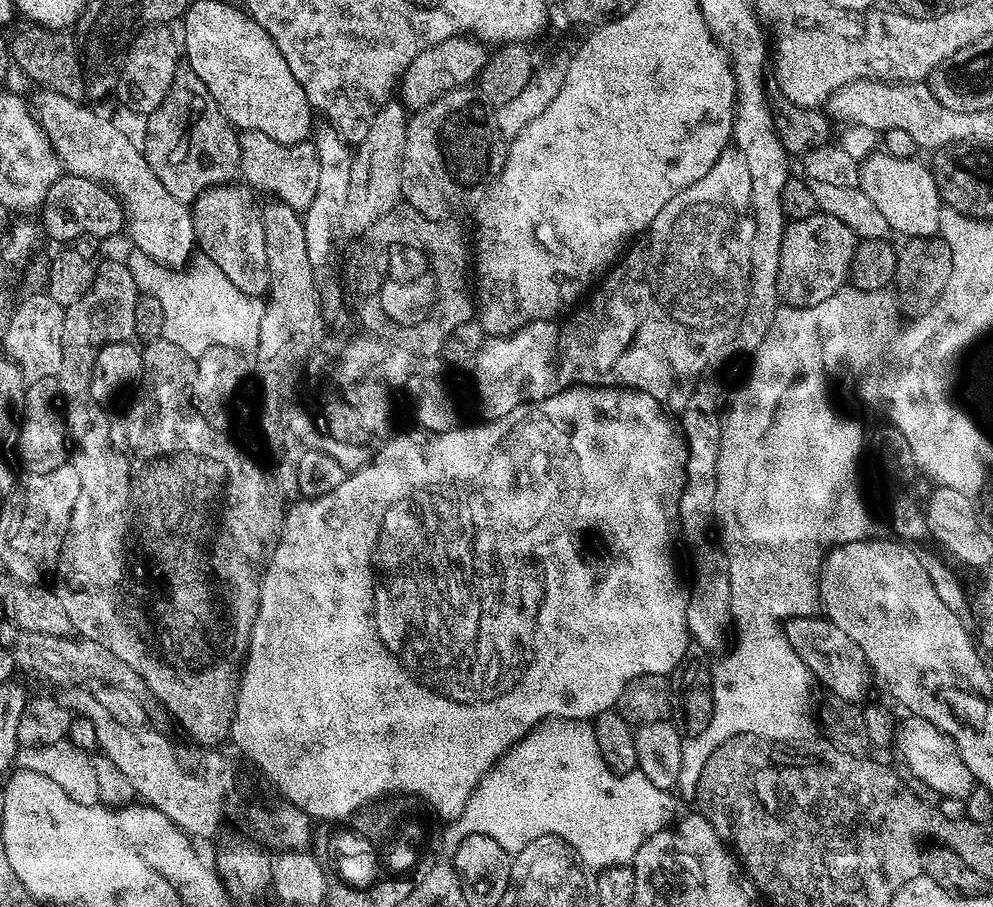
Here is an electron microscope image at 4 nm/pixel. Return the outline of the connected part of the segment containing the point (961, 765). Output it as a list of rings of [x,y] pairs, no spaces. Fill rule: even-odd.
[[[911,714],[903,718],[895,728],[894,748],[900,754],[899,759],[908,765],[913,774],[920,778],[922,782],[926,782],[926,785],[930,786],[931,790],[936,790],[941,798],[948,798],[949,796],[950,799],[956,800],[956,802],[963,802],[970,794],[974,781],[966,762],[962,762],[962,758],[958,754],[956,744],[945,732],[938,730],[924,718],[918,718]]]

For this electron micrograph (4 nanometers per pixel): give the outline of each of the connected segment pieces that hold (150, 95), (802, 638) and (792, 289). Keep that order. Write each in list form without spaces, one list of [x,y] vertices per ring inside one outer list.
[[[168,26],[144,29],[124,57],[124,67],[120,69],[120,81],[116,84],[115,95],[120,96],[119,103],[123,107],[137,112],[139,116],[147,118],[154,110],[158,110],[158,106],[162,106],[181,67],[182,48],[177,33],[175,36],[172,30]]]
[[[818,614],[789,617],[783,621],[782,627],[788,645],[802,658],[809,673],[815,679],[817,677],[831,695],[855,704],[862,702],[860,700],[864,696],[870,671],[862,648],[848,634],[843,633],[832,620]]]
[[[818,210],[810,218],[791,221],[785,227],[782,238],[778,282],[781,301],[794,308],[809,308],[835,296],[849,279],[857,243],[850,226],[828,213]]]

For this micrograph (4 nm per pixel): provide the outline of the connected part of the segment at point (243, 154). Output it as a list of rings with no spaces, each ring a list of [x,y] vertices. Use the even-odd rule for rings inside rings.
[[[261,132],[239,133],[240,138],[240,176],[247,187],[257,193],[266,193],[269,197],[280,198],[285,195],[283,182],[288,187],[286,200],[293,206],[307,206],[312,203],[317,193],[318,183],[318,154],[315,143],[301,142],[299,144],[279,144]],[[260,191],[260,192],[259,192]]]

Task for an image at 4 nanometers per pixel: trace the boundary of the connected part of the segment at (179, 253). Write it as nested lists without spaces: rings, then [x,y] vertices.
[[[113,121],[100,124],[96,130],[100,136],[92,150],[86,150],[86,146],[70,146],[60,142],[60,153],[55,155],[59,165],[71,176],[88,177],[107,184],[121,198],[126,232],[139,253],[166,268],[185,269],[197,245],[189,205],[178,202],[167,193],[157,175],[150,170],[143,151],[133,146],[125,135],[118,134]]]

